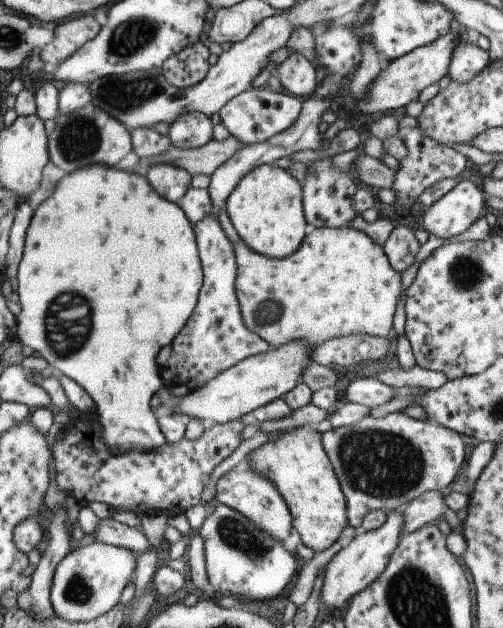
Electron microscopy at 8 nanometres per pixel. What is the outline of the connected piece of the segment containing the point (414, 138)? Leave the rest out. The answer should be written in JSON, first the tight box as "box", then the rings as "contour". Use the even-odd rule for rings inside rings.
{"box":[391,116,466,208],"contour":[[[398,116],[397,123],[396,134],[406,146],[406,158],[398,161],[398,168],[394,172],[391,189],[396,192],[396,200],[394,200],[393,205],[396,208],[408,208],[412,207],[423,190],[426,190],[435,182],[445,178],[456,178],[466,168],[466,157],[455,152],[448,145],[438,144],[436,140],[428,138],[426,132],[422,132],[418,128],[416,118],[412,116]]]}

